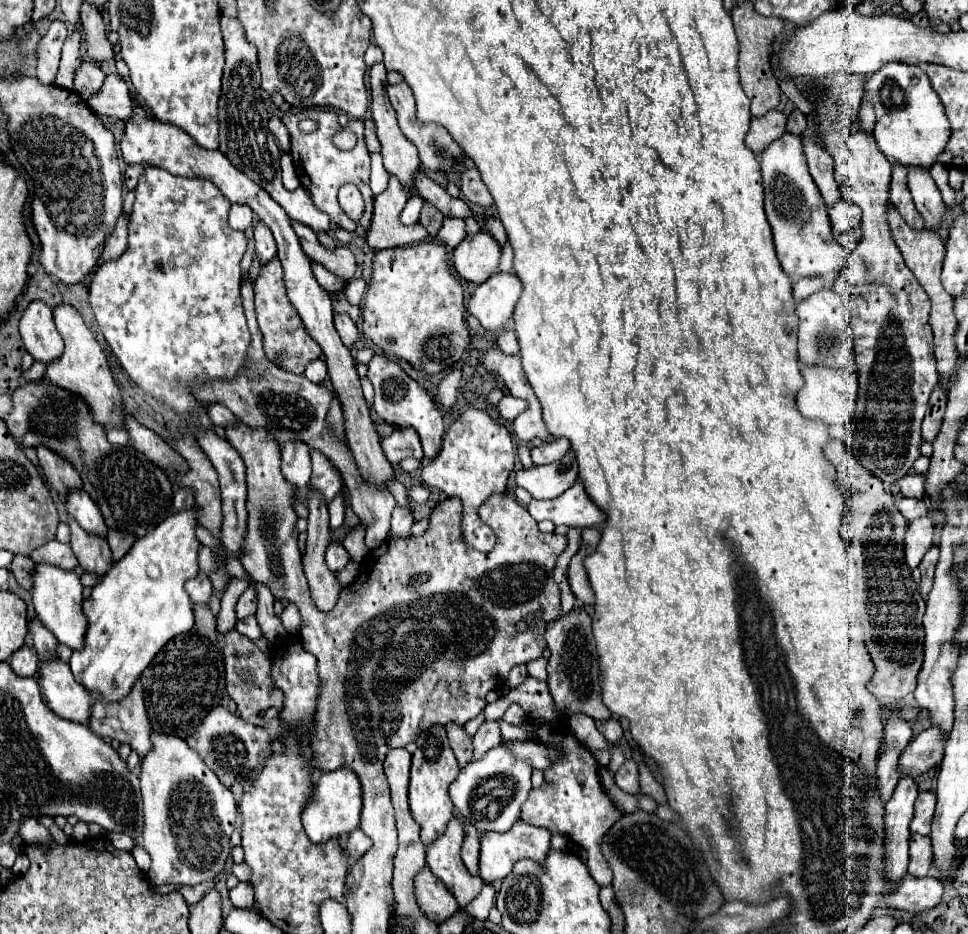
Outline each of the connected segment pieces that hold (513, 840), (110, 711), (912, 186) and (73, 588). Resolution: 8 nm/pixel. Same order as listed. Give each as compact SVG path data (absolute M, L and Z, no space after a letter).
M517 821L507 833L483 833L481 835L479 875L485 883L505 879L519 859L533 859L537 863L545 863L549 849L551 849L551 833L543 827L533 827L523 821Z
M135 681L135 685L131 687L129 695L123 697L121 701L115 701L115 703L97 701L93 705L89 727L91 727L93 733L97 733L101 737L109 737L109 739L115 739L119 743L131 745L131 749L137 751L139 759L143 759L147 755L147 749L151 749L151 725L149 725L149 719L147 719L143 687L139 685L139 681Z
M913 165L907 177L909 177L909 191L913 195L913 201L925 219L925 229L935 229L945 211L945 203L941 199L941 193L931 173L927 169L921 169L921 167L917 169Z
M37 565L35 573L33 573L33 605L37 611L39 621L55 635L55 639L61 645L67 645L71 651L81 651L85 647L85 635L87 635L87 617L83 613L83 595L81 595L83 587L81 581L77 577L75 571L65 571L53 565Z

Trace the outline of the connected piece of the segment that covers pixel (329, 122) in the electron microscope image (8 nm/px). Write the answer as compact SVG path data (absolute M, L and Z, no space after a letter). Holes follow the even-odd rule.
M309 109L309 111L305 111L305 115L301 115L301 113L285 113L283 115L283 123L285 123L285 127L291 133L291 157L293 157L293 163L295 163L297 177L299 177L301 185L309 191L313 205L319 211L327 213L329 219L337 227L343 227L347 231L355 231L357 225L361 225L361 227L369 229L373 214L374 194L369 189L369 151L367 151L365 137L363 137L363 121L361 119L351 119L351 123L345 127L345 129L351 129L357 135L357 145L351 151L343 151L343 149L335 147L335 143L333 143L333 135L343 129L339 125L339 121L337 121L337 113L335 111L315 111L315 109ZM307 117L317 121L317 129L311 131L311 133L301 133L297 129L297 123L301 119L307 119ZM345 183L355 183L359 187L359 191L363 193L365 211L363 211L359 221L353 221L339 205L337 193L339 193L339 189Z

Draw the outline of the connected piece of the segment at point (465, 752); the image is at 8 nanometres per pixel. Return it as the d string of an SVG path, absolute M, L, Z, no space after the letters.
M447 723L445 731L447 731L447 739L449 739L449 745L451 745L455 757L457 757L459 767L467 765L473 759L471 757L471 737L467 737L463 727L455 725L455 723Z

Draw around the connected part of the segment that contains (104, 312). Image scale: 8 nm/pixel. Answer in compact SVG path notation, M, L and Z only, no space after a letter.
M147 169L137 183L127 249L119 259L99 265L89 287L89 303L99 329L125 373L145 395L187 417L205 407L205 403L195 399L193 387L215 379L235 379L251 347L251 333L241 301L239 267L247 239L243 231L229 227L229 207L231 203L221 189L207 179L189 179L169 175L165 169Z

